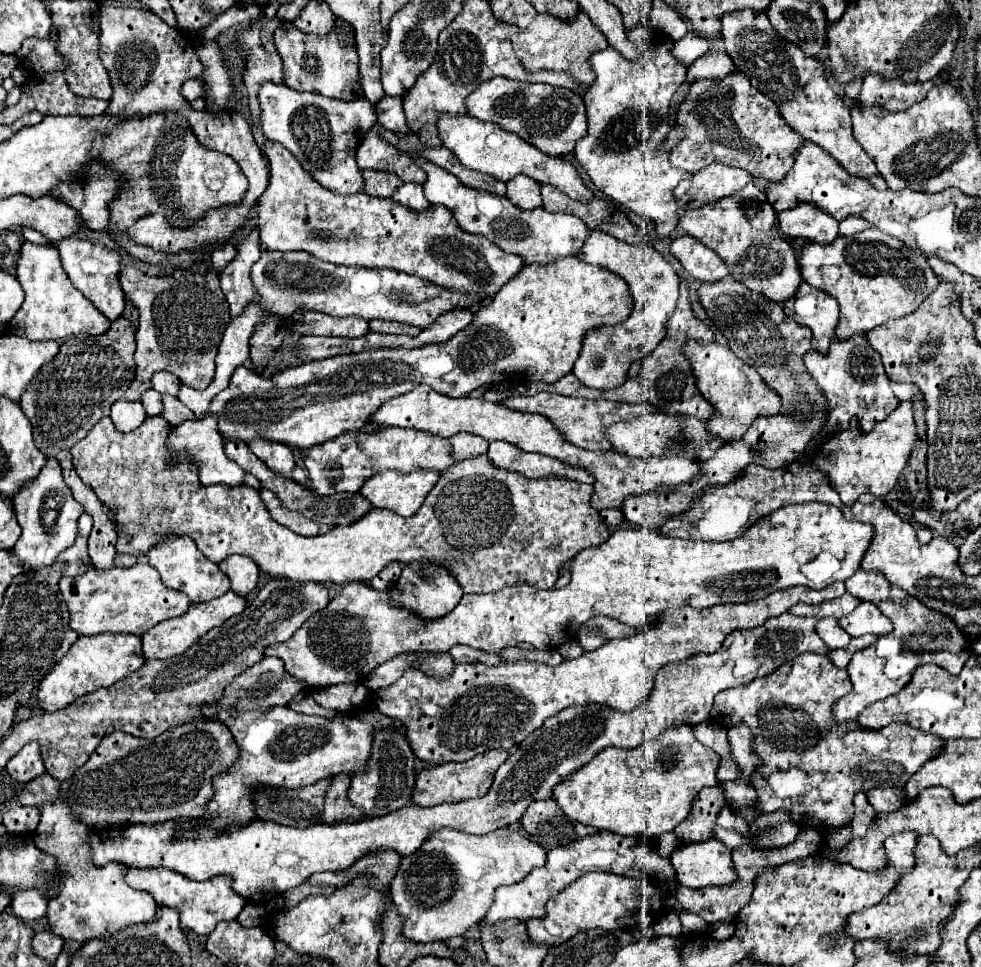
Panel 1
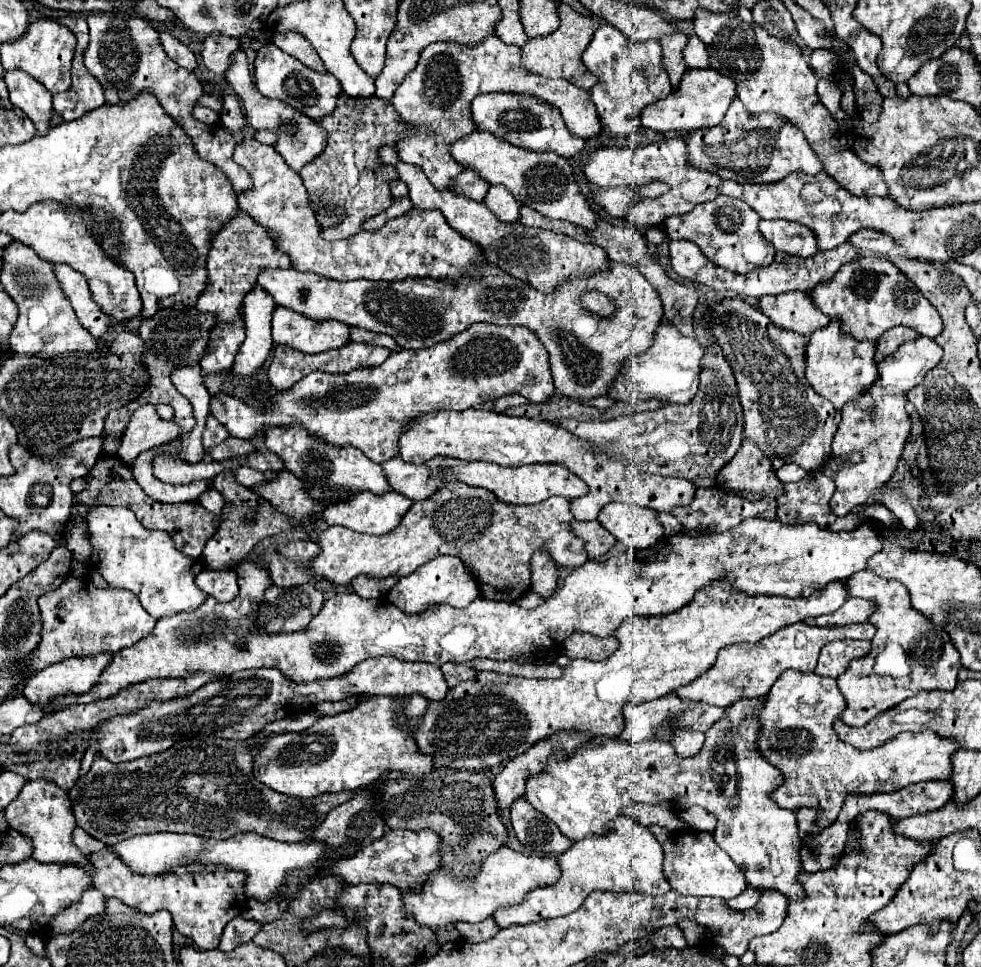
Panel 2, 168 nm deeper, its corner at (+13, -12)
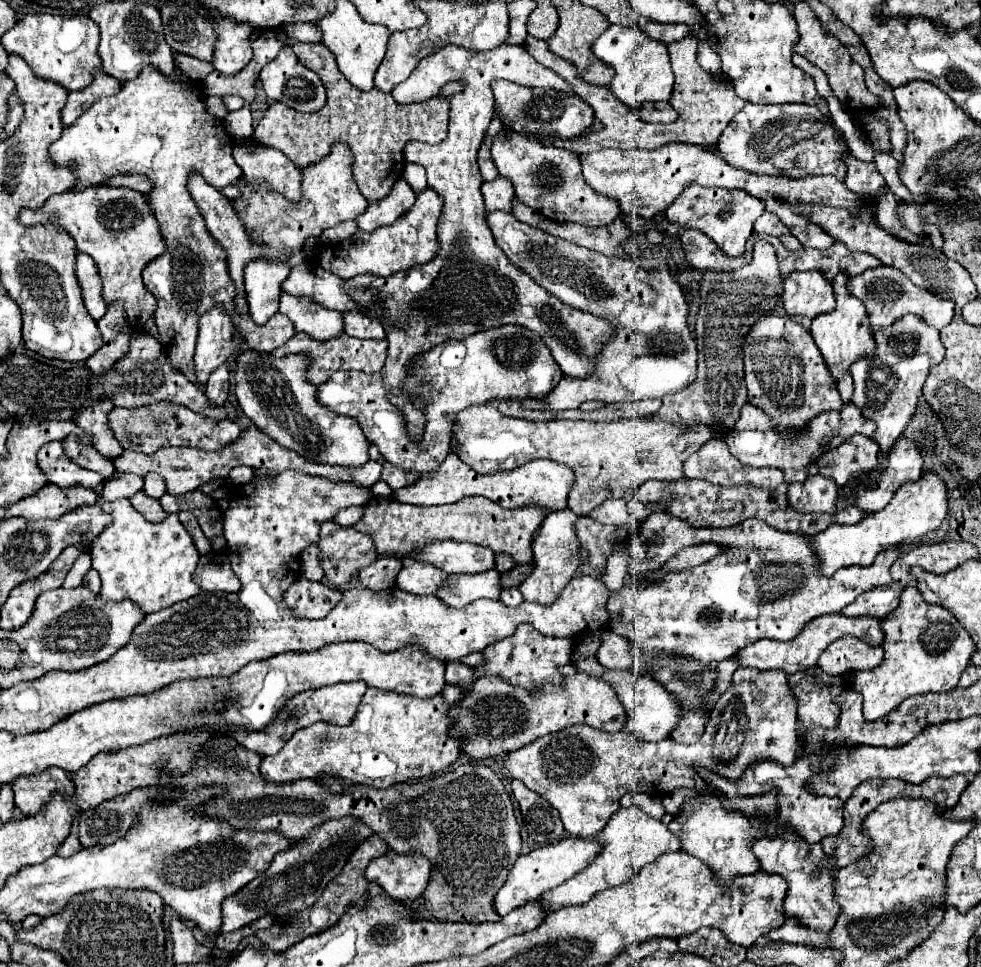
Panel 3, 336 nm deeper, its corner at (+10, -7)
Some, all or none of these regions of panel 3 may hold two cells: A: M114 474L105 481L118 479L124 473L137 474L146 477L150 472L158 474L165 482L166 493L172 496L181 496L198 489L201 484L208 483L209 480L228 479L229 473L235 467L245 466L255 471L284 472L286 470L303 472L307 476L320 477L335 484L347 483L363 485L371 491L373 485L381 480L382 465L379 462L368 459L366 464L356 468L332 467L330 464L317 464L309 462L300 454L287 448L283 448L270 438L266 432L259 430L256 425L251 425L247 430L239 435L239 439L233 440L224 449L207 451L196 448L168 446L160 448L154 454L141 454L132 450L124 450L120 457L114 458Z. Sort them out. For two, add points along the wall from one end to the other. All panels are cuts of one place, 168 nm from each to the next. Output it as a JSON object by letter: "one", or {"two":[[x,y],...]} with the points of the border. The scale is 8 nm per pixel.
{"A":"one"}

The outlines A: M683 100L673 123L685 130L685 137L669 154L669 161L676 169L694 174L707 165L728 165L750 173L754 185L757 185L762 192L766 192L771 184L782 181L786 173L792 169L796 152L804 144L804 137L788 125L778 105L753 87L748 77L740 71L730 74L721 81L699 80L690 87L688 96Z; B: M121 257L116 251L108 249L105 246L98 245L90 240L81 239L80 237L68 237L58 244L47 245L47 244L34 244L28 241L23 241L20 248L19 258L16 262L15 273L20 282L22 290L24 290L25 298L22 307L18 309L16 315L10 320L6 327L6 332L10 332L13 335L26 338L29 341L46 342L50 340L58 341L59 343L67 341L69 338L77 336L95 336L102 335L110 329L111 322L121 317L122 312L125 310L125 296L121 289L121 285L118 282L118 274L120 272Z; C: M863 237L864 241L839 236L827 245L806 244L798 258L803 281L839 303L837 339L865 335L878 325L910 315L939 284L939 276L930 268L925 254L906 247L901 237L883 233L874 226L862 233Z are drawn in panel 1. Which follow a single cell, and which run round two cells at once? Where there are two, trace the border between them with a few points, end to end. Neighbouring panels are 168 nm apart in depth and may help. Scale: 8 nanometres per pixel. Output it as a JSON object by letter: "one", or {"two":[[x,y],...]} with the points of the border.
{"A":"one","B":{"two":[[56,245],[61,267],[71,284],[110,322]]},"C":"one"}

